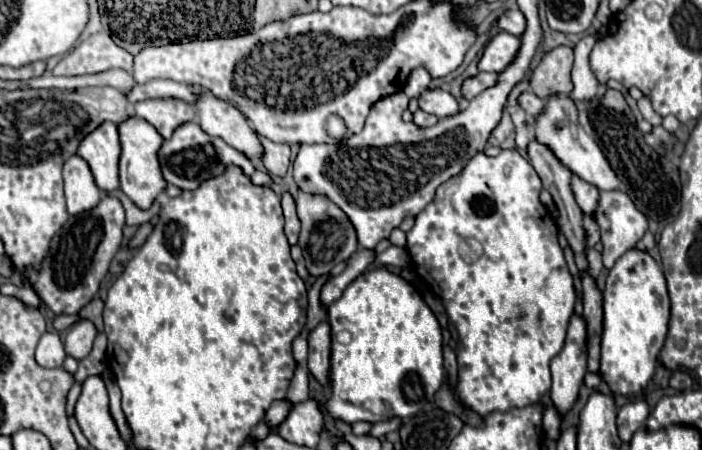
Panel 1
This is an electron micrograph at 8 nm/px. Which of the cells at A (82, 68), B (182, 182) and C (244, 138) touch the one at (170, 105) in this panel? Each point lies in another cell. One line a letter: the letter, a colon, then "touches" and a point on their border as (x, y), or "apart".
A: apart
B: touches (178, 127)
C: touches (196, 111)

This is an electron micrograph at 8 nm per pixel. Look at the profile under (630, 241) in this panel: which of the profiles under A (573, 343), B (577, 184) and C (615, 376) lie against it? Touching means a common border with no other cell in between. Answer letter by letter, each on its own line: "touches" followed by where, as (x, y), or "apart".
A: apart
B: touches (597, 202)
C: touches (622, 255)

